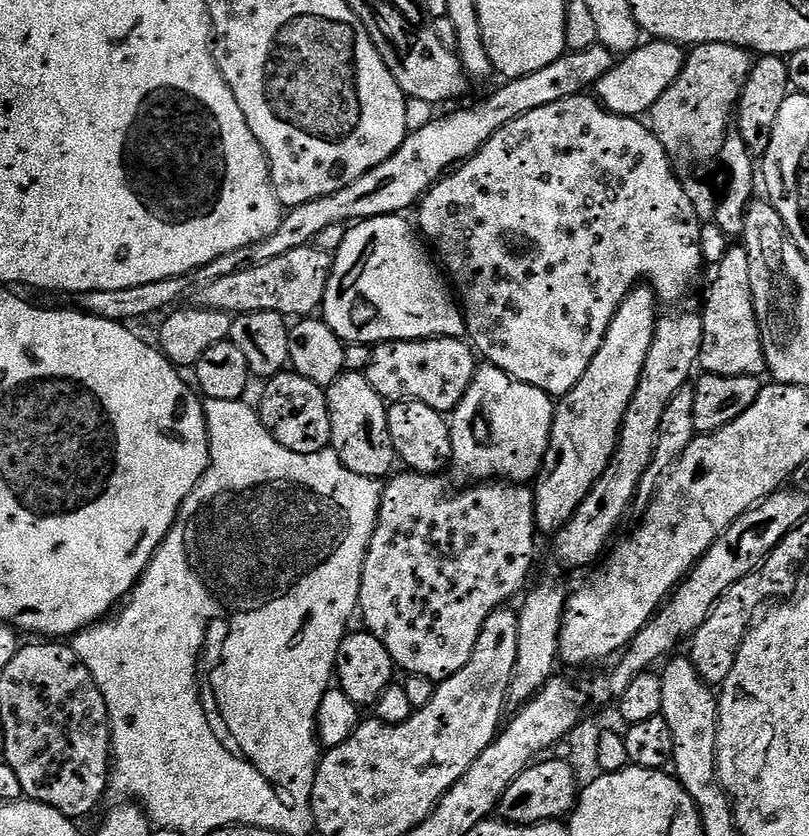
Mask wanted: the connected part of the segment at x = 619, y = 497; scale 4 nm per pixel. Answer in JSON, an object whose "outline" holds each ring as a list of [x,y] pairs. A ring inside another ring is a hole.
{"outline":[[[680,310],[669,311],[672,312],[669,316],[661,315],[656,321],[654,342],[650,342],[650,354],[646,354],[646,366],[642,366],[638,390],[634,390],[634,398],[620,425],[616,449],[606,470],[602,470],[598,482],[594,482],[586,498],[577,506],[576,513],[555,533],[556,560],[564,568],[588,568],[596,559],[599,561],[605,555],[606,549],[613,543],[612,535],[619,530],[628,507],[637,503],[640,483],[652,464],[658,430],[662,426],[662,414],[666,414],[670,398],[674,398],[674,394],[678,394],[678,390],[682,390],[693,379],[692,371],[697,371],[704,317],[699,311],[676,311]]]}

